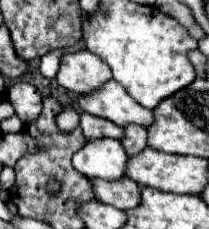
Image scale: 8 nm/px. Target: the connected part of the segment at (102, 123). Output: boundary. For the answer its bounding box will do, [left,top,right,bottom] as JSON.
[81,113,125,141]

